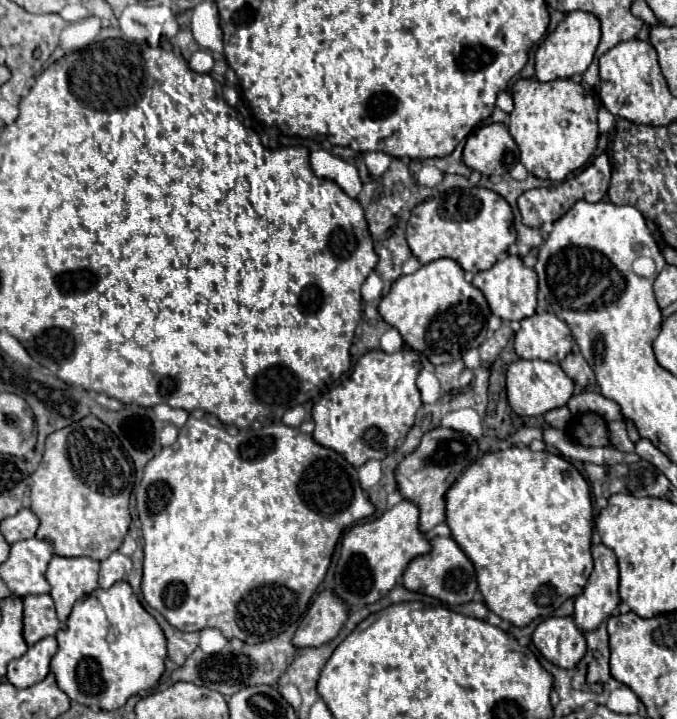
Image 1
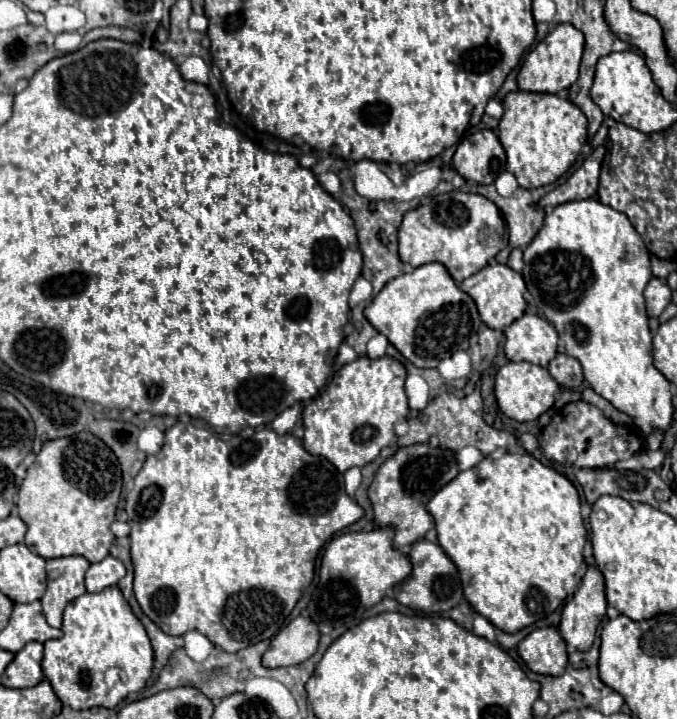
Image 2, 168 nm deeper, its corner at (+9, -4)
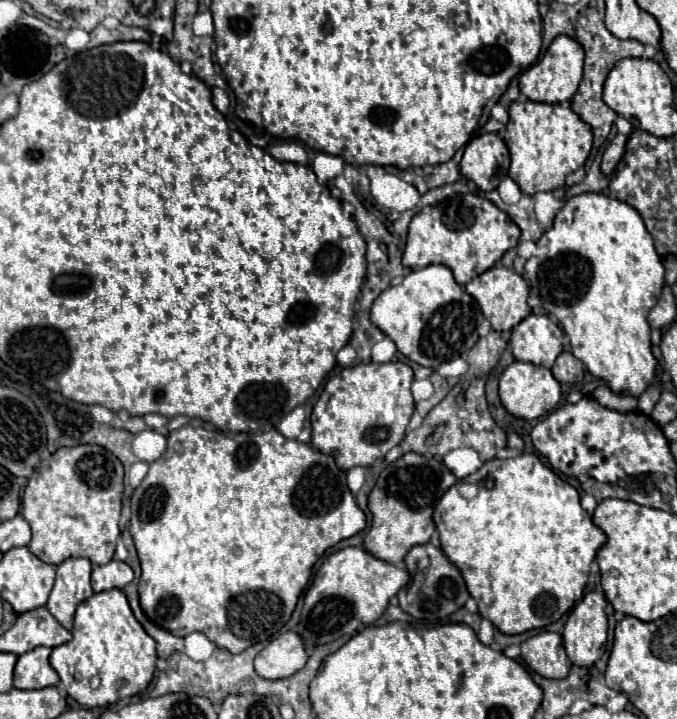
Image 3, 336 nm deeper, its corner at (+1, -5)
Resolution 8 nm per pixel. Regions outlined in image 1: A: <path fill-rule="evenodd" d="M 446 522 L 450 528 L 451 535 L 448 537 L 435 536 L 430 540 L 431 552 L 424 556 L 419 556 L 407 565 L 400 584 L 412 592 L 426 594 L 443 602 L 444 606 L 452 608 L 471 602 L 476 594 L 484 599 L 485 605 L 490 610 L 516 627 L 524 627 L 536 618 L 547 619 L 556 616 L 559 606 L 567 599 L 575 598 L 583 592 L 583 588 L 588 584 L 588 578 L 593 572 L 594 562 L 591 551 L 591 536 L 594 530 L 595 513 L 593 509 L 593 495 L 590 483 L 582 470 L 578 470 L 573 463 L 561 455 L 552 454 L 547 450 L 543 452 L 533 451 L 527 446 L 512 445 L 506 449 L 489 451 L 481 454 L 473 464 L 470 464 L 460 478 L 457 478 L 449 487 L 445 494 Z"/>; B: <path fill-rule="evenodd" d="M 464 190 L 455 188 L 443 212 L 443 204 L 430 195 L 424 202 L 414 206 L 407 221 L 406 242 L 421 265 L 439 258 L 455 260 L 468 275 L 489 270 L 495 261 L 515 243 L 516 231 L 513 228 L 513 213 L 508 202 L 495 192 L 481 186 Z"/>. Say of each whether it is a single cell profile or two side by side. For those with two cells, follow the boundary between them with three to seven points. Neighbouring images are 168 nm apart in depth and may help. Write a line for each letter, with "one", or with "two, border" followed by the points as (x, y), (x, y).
A: two, border (450, 535), (474, 567), (477, 593)
B: one

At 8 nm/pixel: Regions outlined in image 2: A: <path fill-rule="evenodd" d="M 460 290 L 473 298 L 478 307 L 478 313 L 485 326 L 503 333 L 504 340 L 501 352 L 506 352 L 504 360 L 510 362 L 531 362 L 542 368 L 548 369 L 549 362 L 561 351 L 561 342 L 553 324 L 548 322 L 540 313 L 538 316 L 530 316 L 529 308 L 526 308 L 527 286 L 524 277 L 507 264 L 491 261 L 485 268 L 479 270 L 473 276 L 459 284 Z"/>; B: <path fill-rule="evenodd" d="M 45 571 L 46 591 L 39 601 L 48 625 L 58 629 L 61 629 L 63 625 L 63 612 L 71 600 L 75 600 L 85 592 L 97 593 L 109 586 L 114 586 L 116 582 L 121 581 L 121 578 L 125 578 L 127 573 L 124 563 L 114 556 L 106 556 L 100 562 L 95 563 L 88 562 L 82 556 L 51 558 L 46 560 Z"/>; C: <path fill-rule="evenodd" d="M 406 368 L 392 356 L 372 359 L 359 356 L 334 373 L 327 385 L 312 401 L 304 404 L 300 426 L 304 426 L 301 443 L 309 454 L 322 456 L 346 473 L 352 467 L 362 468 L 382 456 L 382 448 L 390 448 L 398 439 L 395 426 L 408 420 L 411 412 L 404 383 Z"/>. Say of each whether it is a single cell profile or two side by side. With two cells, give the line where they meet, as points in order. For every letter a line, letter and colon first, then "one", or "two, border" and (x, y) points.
A: two, border (529, 311), (515, 319), (501, 331)
B: two, border (91, 563), (84, 574), (84, 585), (87, 591)
C: one

